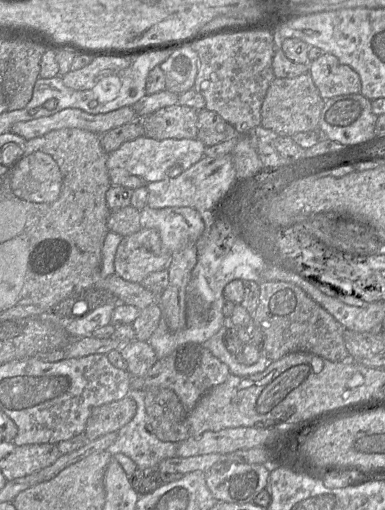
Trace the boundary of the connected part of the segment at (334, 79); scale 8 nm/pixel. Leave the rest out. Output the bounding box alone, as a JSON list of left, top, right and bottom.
[309,53,361,99]

